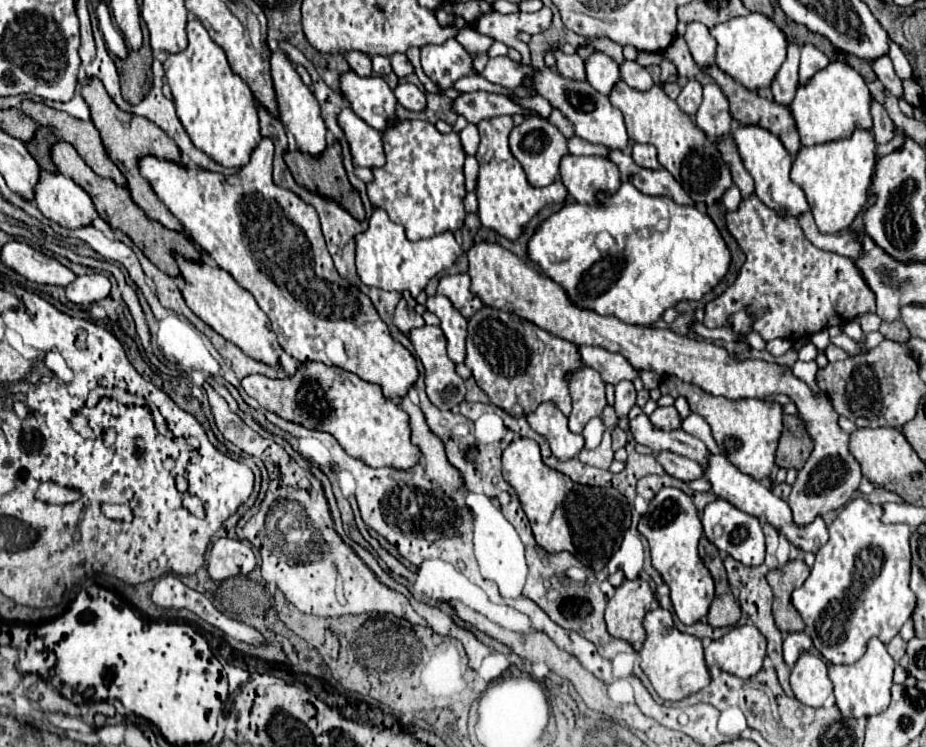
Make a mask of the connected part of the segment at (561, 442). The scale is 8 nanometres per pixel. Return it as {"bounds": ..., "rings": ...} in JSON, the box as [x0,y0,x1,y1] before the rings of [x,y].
{"bounds":[527,403,585,461],"rings":[[[551,403],[539,405],[535,413],[527,415],[527,421],[533,427],[533,431],[537,431],[549,441],[551,451],[559,461],[569,461],[577,457],[577,453],[585,445],[583,435],[571,433],[567,427],[567,417]]]}

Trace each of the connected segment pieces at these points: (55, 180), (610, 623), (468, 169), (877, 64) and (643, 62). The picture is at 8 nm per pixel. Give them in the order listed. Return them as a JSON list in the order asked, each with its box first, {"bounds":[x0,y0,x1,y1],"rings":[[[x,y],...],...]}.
[{"bounds":[33,169,97,229],"rings":[[[41,169],[33,195],[33,203],[39,211],[63,227],[75,229],[89,225],[97,217],[91,197],[73,179],[59,171],[51,173]]]},{"bounds":[605,579,653,643],"rings":[[[625,579],[613,593],[605,609],[607,631],[629,643],[643,643],[643,617],[653,603],[653,591],[643,579]]]},{"bounds":[465,155,479,191],"rings":[[[467,155],[465,157],[465,189],[467,191],[473,191],[475,189],[475,175],[477,175],[477,169],[479,169],[479,165],[477,165],[477,159],[473,157],[473,155]]]},{"bounds":[871,55,903,97],"rings":[[[881,55],[877,59],[871,61],[871,67],[877,75],[877,79],[895,95],[895,97],[901,97],[903,95],[903,87],[901,87],[901,79],[895,75],[893,71],[893,63],[889,59],[889,55]]]},{"bounds":[635,52,663,67],"rings":[[[639,52],[637,59],[635,59],[635,61],[643,67],[647,67],[649,65],[660,65],[662,60],[663,57],[660,54],[647,52]]]}]

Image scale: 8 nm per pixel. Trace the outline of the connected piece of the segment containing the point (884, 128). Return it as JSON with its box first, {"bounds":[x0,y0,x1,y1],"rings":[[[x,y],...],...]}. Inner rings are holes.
{"bounds":[871,99,895,145],"rings":[[[875,99],[871,101],[871,117],[873,117],[873,129],[871,129],[871,131],[873,131],[875,141],[877,141],[879,145],[889,143],[889,141],[895,137],[895,133],[893,133],[895,125],[893,125],[893,121],[889,119],[885,107],[883,107],[881,103],[877,103]]]}

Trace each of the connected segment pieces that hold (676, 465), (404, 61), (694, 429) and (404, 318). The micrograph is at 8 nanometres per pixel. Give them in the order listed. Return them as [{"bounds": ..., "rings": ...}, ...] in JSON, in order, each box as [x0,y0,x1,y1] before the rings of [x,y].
[{"bounds":[657,451,703,481],"rings":[[[661,451],[661,453],[657,453],[657,459],[663,465],[663,469],[675,479],[695,481],[695,479],[703,477],[703,467],[699,467],[699,463],[695,463],[687,457],[675,455],[671,451]]]},{"bounds":[391,53,415,79],"rings":[[[395,53],[395,55],[391,57],[391,67],[393,67],[393,71],[395,71],[395,75],[397,75],[399,79],[415,73],[415,69],[413,69],[413,65],[409,63],[409,59],[407,59],[405,53]]]},{"bounds":[683,413,719,453],"rings":[[[691,413],[691,415],[683,421],[683,429],[685,429],[687,433],[699,437],[699,439],[711,449],[711,453],[719,453],[717,443],[715,443],[715,439],[713,439],[713,435],[711,435],[711,427],[709,427],[709,423],[707,423],[701,415]]]},{"bounds":[393,299,425,335],"rings":[[[401,299],[401,301],[397,303],[395,315],[393,315],[393,323],[395,323],[395,327],[397,327],[401,333],[405,333],[405,335],[407,335],[413,327],[423,327],[423,325],[425,325],[423,317],[417,315],[413,309],[409,309],[407,303],[405,303],[405,299]]]}]

